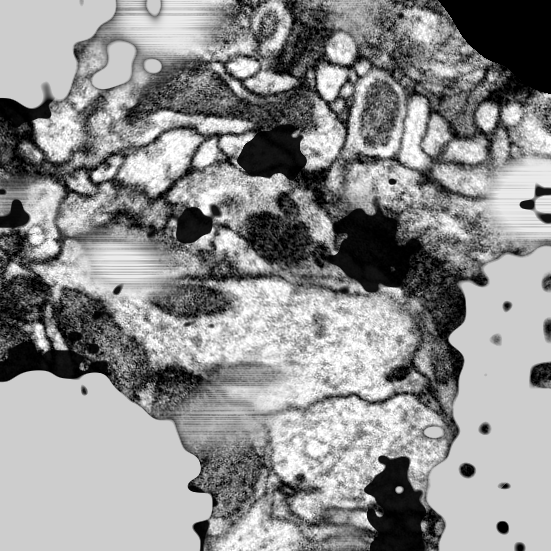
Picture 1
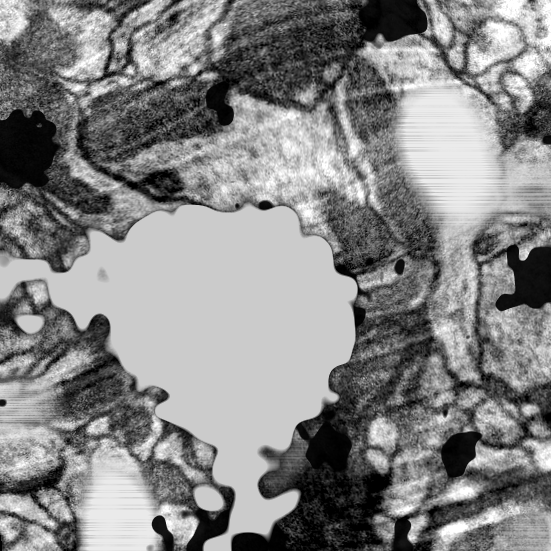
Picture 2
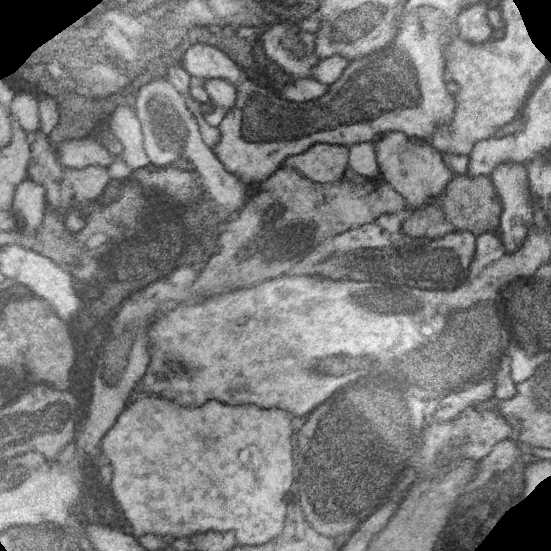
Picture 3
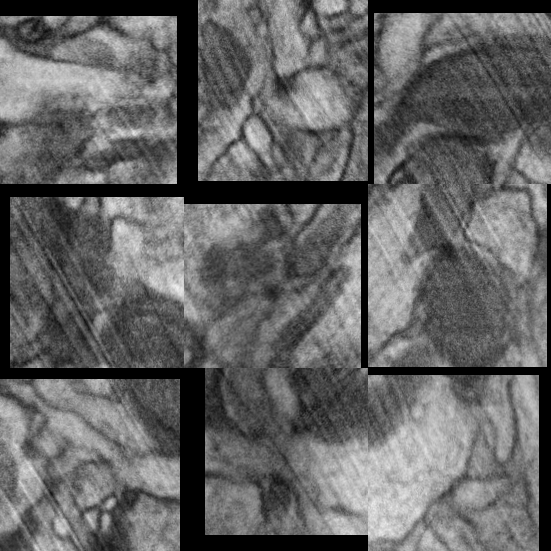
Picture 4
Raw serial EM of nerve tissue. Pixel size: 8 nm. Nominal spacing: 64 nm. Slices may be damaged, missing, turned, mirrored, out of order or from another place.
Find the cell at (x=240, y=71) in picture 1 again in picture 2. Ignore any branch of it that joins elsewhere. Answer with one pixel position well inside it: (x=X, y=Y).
(x=100, y=425)

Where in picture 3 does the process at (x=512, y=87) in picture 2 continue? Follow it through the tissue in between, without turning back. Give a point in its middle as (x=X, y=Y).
(x=110, y=544)

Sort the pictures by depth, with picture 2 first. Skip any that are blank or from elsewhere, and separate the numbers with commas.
2, 4, 3, 1

